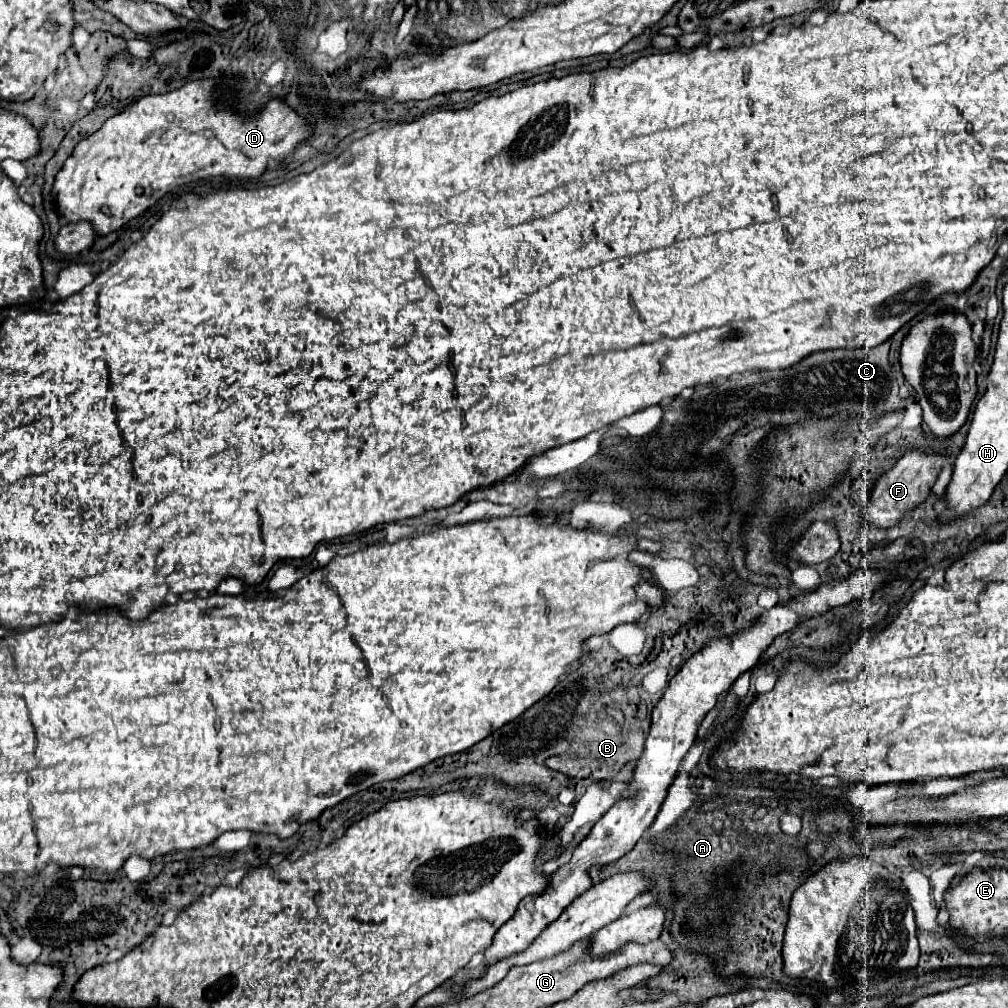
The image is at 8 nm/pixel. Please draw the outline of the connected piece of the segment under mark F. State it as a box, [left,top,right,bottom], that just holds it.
[868,452,946,528]

